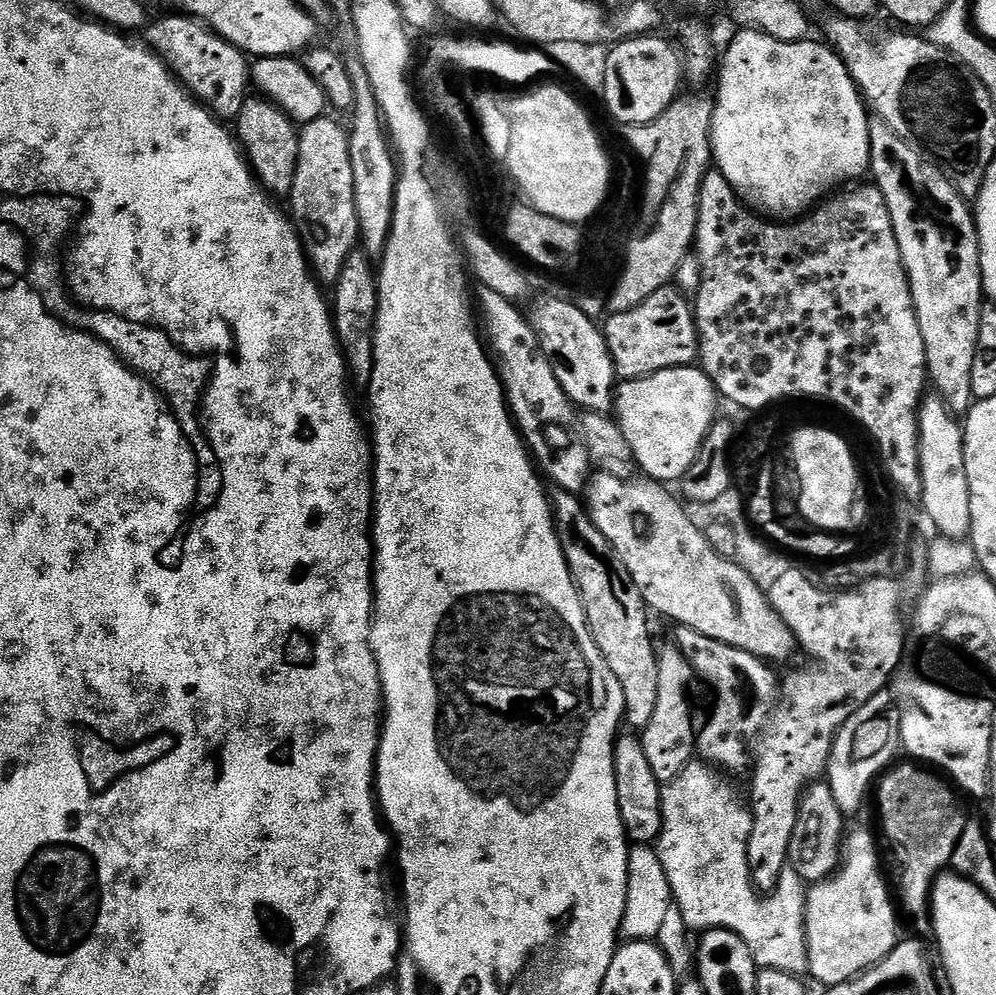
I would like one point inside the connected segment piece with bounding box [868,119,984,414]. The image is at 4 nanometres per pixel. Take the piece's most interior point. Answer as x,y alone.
934,226

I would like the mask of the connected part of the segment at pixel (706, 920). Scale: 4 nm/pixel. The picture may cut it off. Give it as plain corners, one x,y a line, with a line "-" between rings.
693,762
682,770
682,774
678,774
678,778
663,785
660,794
662,830
654,847
662,862
666,882
670,882
673,905
682,914
690,930
725,928
738,934
738,938
748,944
757,969
773,968
800,976
808,972
808,943
804,933
804,911
808,901
806,882
789,866
782,870
778,886
774,886
772,892
761,894
756,891
748,869
752,814
745,801
744,804
740,801
739,794
723,778
715,767
704,762

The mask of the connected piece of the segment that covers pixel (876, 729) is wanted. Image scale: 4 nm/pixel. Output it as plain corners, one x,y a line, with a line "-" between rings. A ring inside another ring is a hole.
884,689
856,708
836,732
826,769
826,782
831,786
834,802
845,817
852,817
861,808
867,790
869,793
873,782
897,759
895,756
900,752
903,709
892,691

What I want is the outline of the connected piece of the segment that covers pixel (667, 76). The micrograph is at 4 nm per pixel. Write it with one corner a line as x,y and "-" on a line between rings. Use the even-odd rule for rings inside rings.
656,34
635,36
632,40
621,40
619,44
611,45
607,49
608,61
602,96
609,114
620,124
651,124
672,105
673,100
677,99
679,92
676,91
679,90
680,84
682,85
682,56
673,45
672,49
666,41
659,40
658,37

